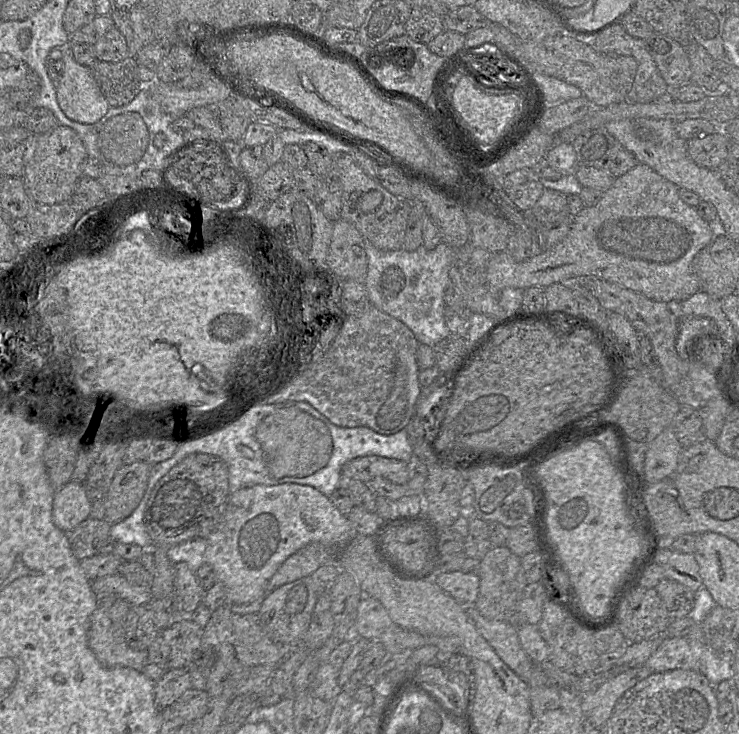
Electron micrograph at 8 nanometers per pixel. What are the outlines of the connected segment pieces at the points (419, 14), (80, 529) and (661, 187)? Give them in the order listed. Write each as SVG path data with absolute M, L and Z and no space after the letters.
M413 7L405 26L405 34L414 41L425 44L444 30L443 17L428 7Z
M87 518L68 533L74 556L80 561L98 553L101 544L110 537L111 525L105 520Z
M638 163L626 174L616 178L596 205L584 207L573 217L568 234L553 247L542 249L524 261L516 261L506 250L493 253L486 266L486 283L495 292L500 292L508 287L522 290L530 287L546 288L571 278L594 276L654 301L683 300L701 290L700 283L693 273L692 262L716 235L715 226L704 220L697 208L681 200L679 187L649 166Z

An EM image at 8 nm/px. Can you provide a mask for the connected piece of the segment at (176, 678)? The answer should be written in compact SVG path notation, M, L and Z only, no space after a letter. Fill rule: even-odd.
M172 669L155 683L155 702L157 707L167 708L191 689L191 676L187 669Z

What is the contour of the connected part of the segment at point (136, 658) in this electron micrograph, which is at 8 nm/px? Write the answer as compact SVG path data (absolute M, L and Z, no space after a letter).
M115 597L98 598L88 629L88 644L105 667L129 667L141 671L149 663L147 650L132 649L123 635L123 626L116 625L109 617L109 609Z

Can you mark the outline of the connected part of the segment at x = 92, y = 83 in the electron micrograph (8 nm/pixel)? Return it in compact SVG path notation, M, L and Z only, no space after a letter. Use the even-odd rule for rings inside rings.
M65 46L64 71L56 84L57 102L72 121L81 124L98 122L108 111L109 104L102 93L91 67L78 63Z

